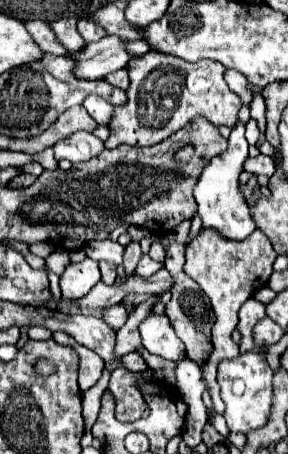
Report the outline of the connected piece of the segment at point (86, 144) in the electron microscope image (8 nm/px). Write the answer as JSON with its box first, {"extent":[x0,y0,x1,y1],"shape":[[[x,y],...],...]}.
{"extent":[53,132,103,164],"shape":[[[77,132],[77,134],[71,134],[65,140],[59,140],[53,146],[53,152],[55,152],[57,162],[59,160],[69,160],[73,164],[79,164],[79,162],[87,162],[93,156],[101,154],[103,152],[103,142],[95,134]]]}

